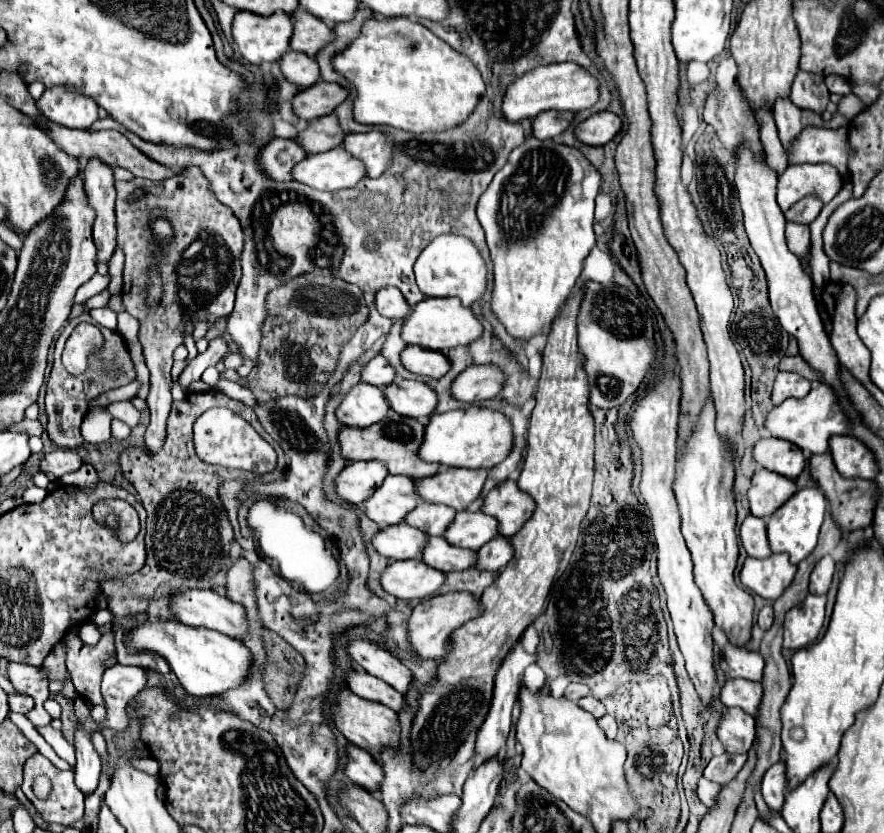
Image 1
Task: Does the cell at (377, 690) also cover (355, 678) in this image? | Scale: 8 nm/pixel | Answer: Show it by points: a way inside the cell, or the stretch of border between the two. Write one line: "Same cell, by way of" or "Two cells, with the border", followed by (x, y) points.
Same cell, by way of (374, 684)

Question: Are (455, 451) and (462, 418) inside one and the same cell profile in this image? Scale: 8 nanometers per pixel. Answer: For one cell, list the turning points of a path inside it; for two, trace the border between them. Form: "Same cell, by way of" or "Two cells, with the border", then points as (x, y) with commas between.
Same cell, by way of (462, 435)

